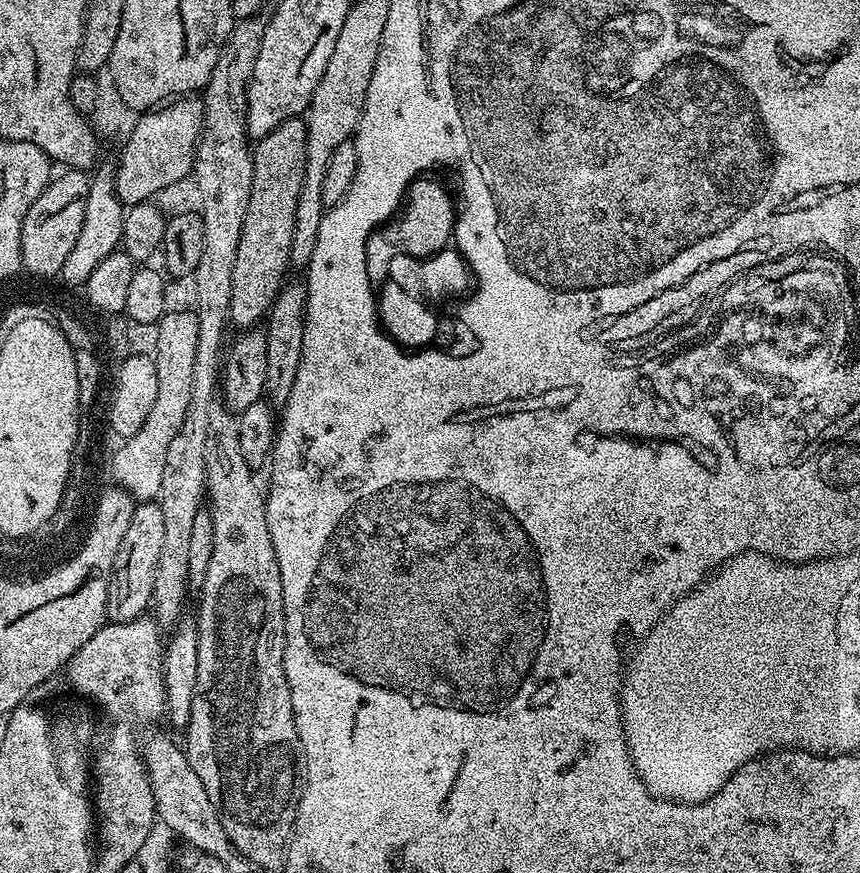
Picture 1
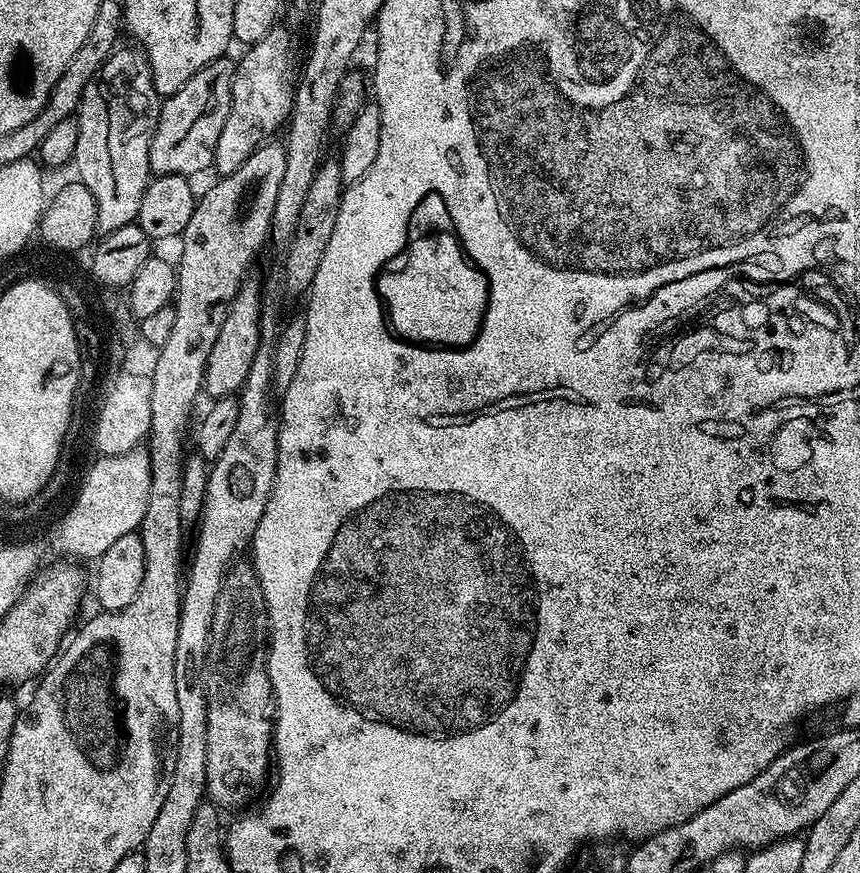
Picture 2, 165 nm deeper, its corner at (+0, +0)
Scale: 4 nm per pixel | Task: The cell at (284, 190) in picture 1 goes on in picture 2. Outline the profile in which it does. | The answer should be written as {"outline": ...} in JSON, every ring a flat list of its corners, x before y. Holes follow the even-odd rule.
{"outline":[[249,278,238,290,230,310,226,314,226,322,222,322,222,330,218,330,218,338,214,338,214,350,210,350,210,358,206,358,204,371,205,393,209,397,236,396,246,382,246,374,250,374,250,365,254,362,254,354,260,349,260,310,262,307,262,288,256,285,255,279]]}

